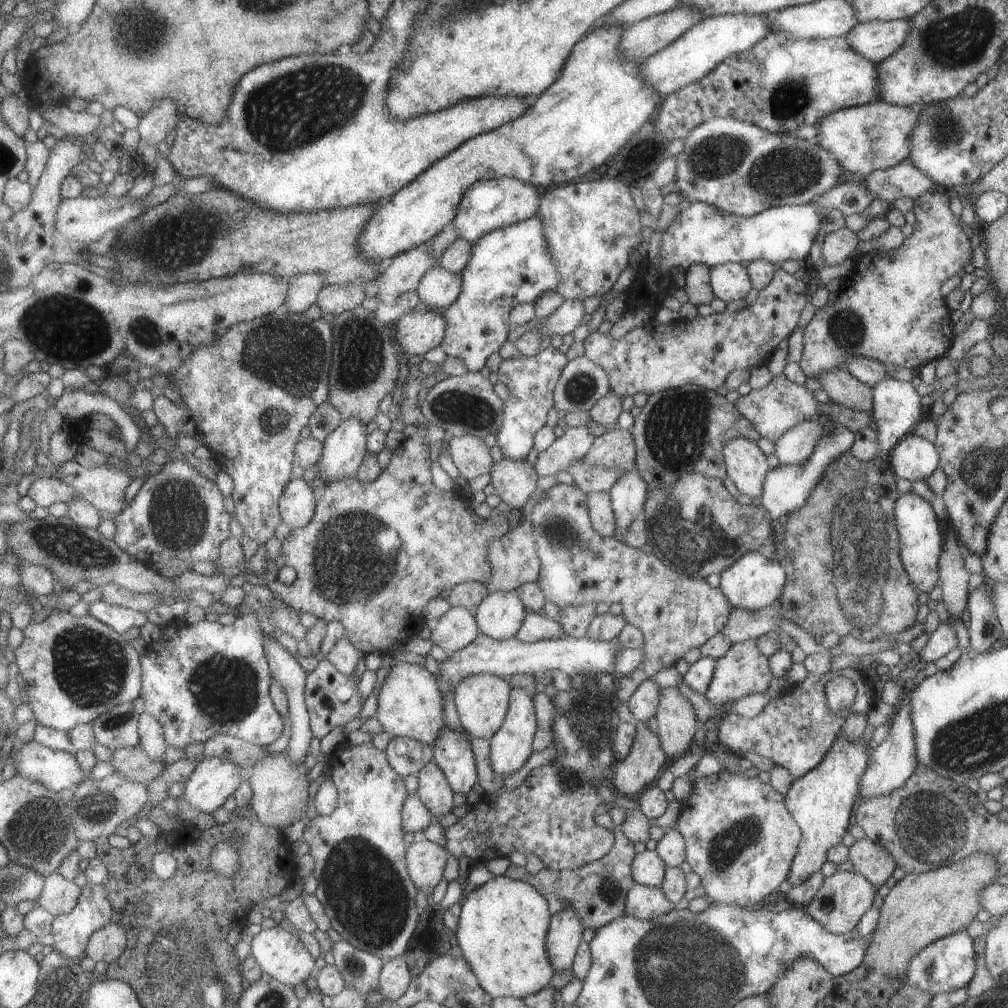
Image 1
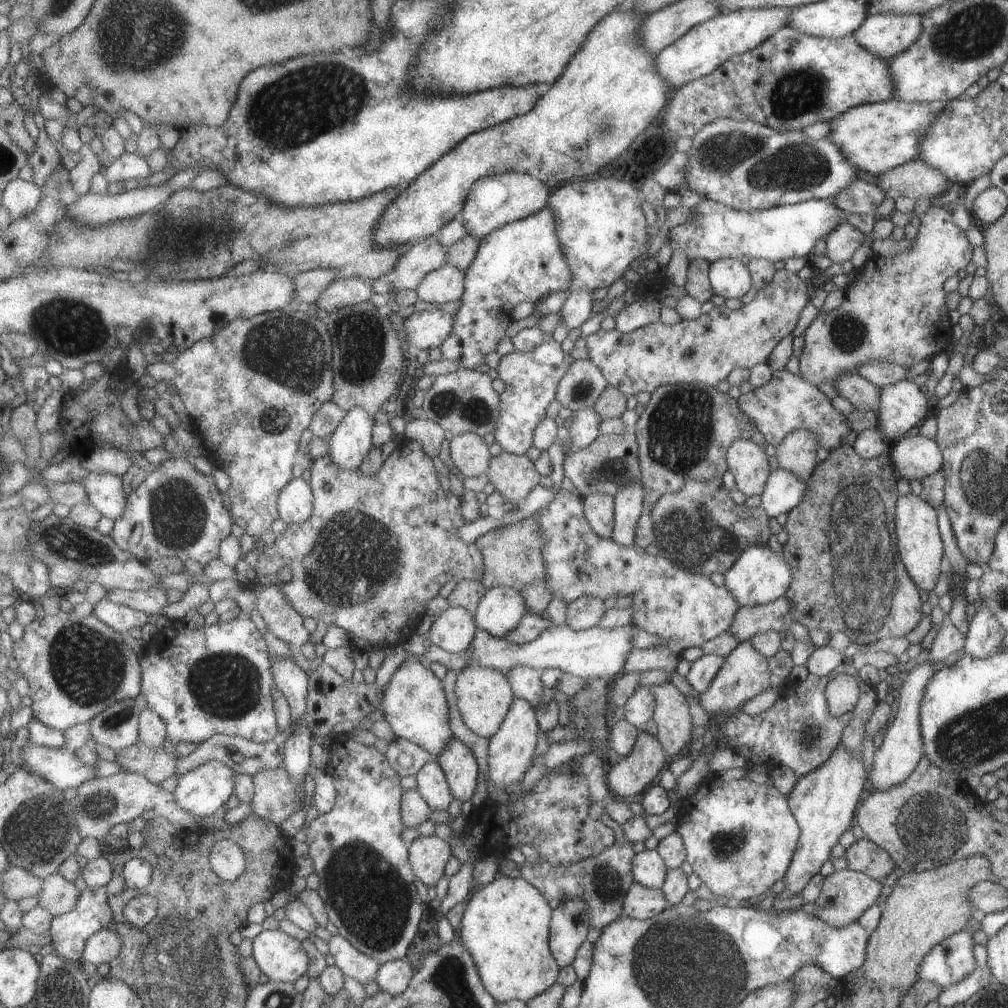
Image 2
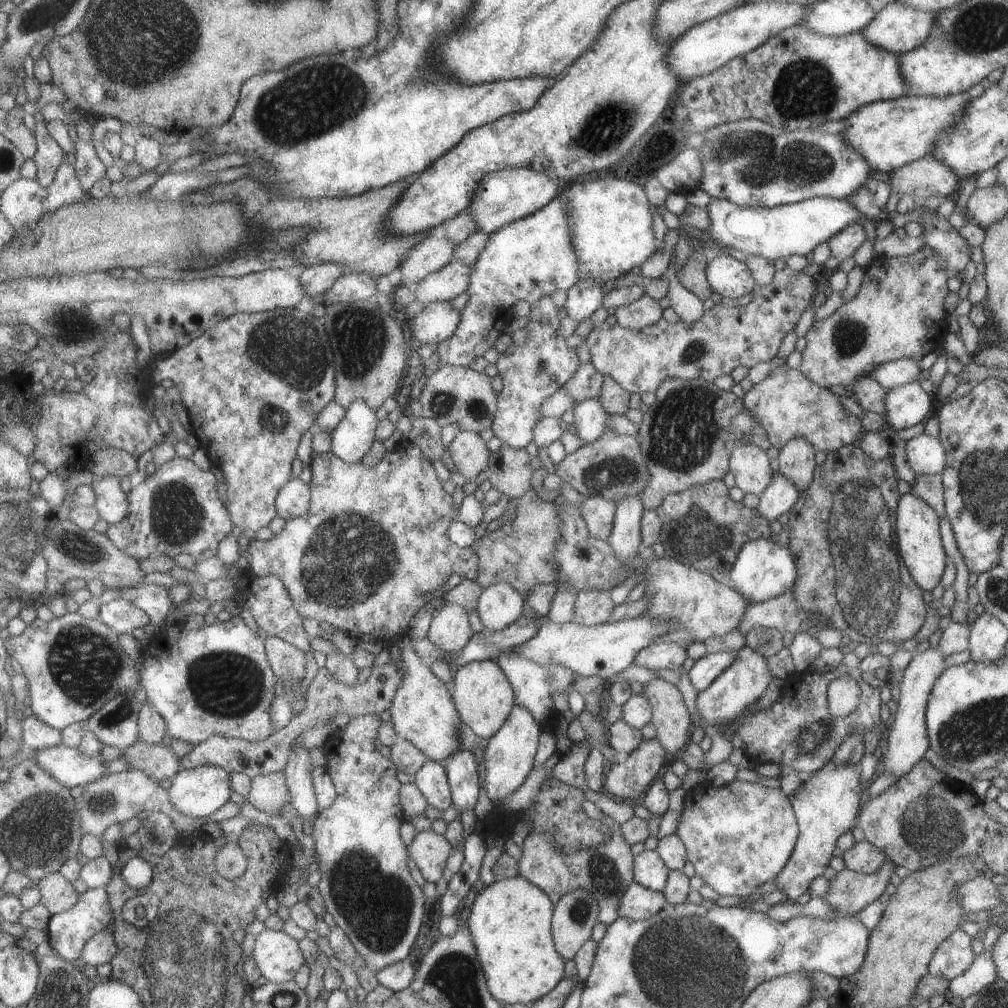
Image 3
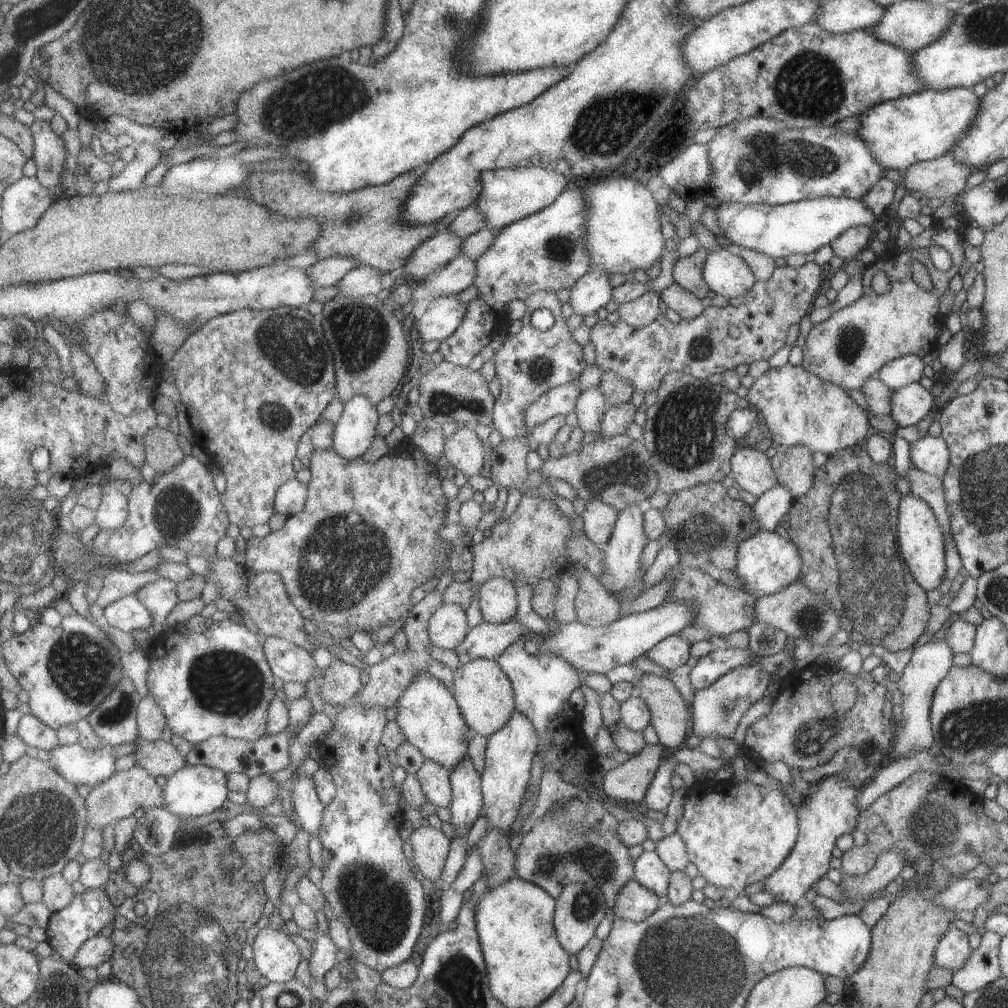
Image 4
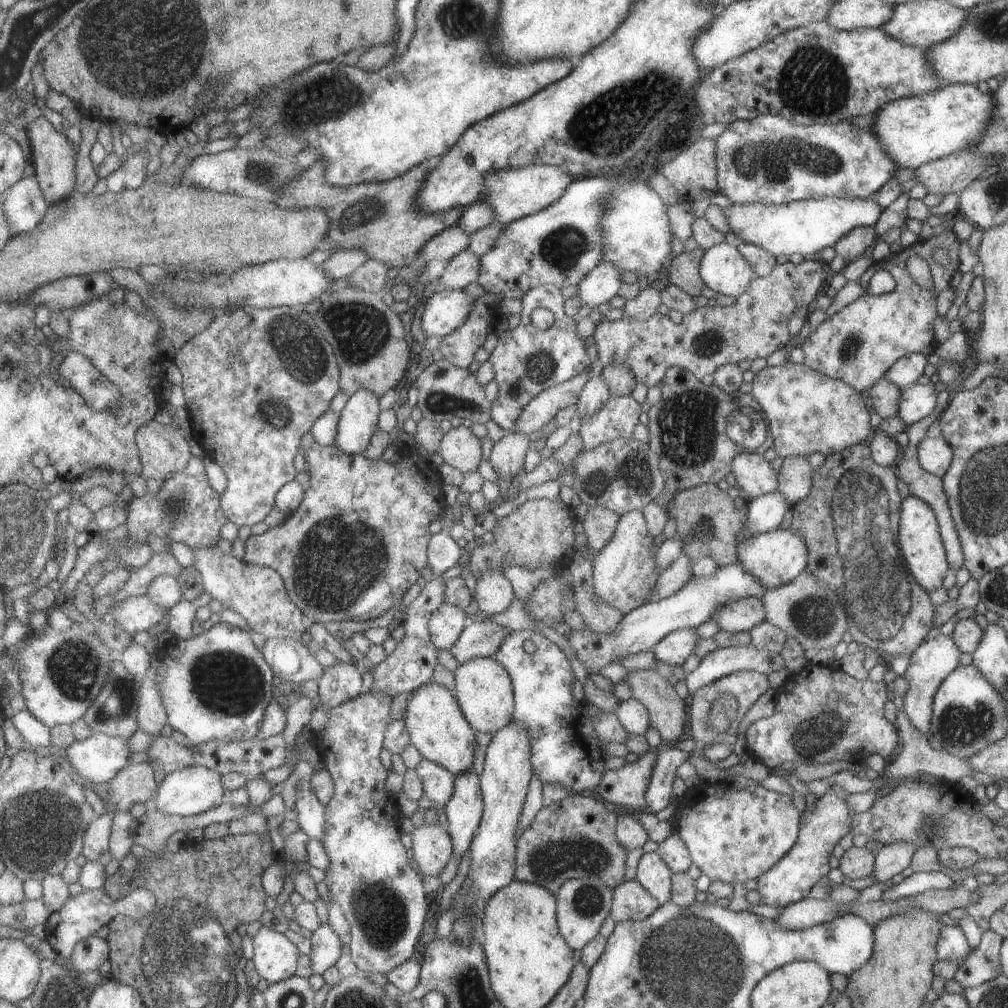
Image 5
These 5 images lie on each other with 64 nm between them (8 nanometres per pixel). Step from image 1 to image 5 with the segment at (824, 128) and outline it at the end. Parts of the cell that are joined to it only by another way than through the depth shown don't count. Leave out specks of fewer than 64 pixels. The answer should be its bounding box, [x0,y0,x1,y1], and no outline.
[870,85,994,168]

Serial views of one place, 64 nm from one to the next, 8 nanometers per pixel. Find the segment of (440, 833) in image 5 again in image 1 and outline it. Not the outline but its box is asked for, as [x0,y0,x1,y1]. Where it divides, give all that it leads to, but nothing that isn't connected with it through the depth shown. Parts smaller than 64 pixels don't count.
[408,837,449,895]

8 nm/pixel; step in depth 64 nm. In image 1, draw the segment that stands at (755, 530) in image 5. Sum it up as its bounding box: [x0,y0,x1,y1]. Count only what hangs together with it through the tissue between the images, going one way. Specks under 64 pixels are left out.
[761,425,854,520]

